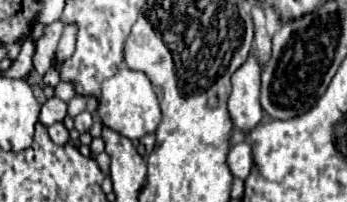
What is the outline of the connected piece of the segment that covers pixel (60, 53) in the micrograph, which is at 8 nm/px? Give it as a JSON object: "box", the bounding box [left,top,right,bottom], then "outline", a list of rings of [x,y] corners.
{"box":[55,24,77,64],"outline":[[[67,24],[63,30],[63,36],[59,40],[59,46],[55,50],[55,64],[63,64],[65,60],[69,60],[73,56],[75,42],[77,42],[77,26]]]}

